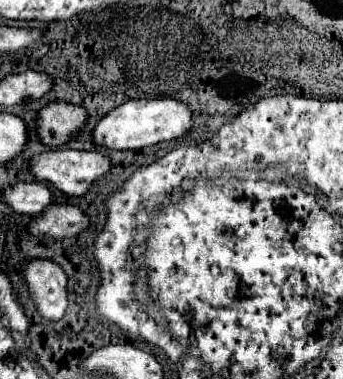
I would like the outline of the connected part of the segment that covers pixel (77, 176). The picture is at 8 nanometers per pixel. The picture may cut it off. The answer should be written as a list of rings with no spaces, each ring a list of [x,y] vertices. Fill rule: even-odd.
[[[51,149],[43,155],[37,155],[31,159],[29,163],[29,171],[41,179],[41,181],[49,181],[53,187],[57,187],[59,191],[63,191],[65,195],[71,197],[85,197],[87,191],[91,189],[91,185],[103,177],[105,173],[111,171],[111,161],[109,157],[105,157],[103,153],[97,151],[75,151],[75,149]]]

